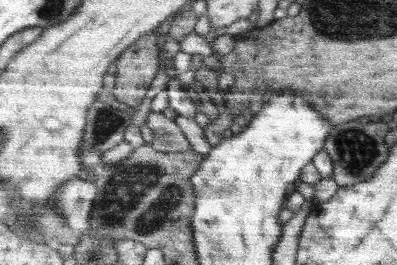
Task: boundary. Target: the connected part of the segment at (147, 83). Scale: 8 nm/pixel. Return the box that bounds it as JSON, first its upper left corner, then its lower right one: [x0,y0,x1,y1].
[113,34,159,108]

